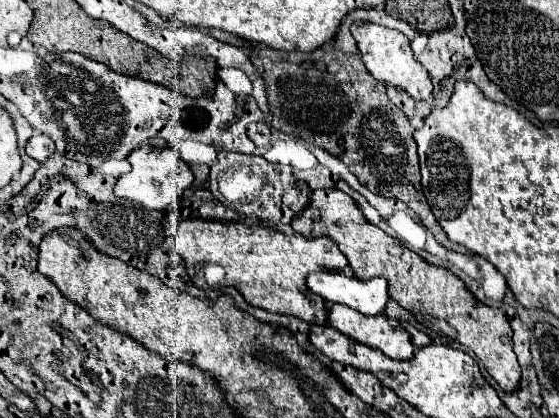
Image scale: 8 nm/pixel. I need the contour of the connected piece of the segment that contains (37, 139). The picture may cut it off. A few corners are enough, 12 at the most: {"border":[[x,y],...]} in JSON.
{"border":[[44,133],[28,139],[26,153],[46,161],[54,153],[54,141]]}

